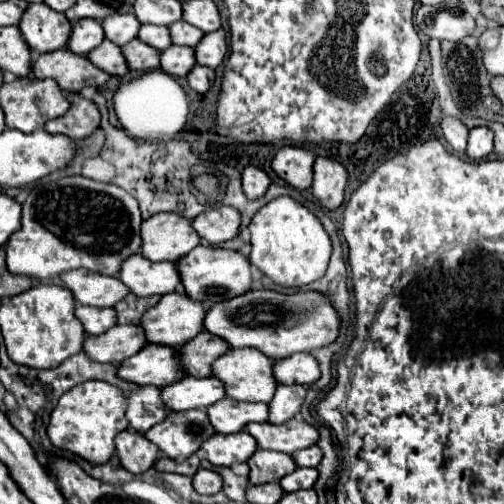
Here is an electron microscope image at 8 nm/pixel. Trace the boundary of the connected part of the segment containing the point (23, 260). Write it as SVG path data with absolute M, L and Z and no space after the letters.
M65 176L53 182L45 182L31 188L27 200L23 202L21 228L11 234L5 244L5 264L11 274L23 274L29 278L53 278L63 270L75 268L87 268L105 276L117 276L121 262L139 252L141 222L143 220L137 200L115 184L95 182L83 176Z

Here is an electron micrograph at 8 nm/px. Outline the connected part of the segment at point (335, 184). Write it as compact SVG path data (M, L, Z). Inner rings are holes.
M317 158L313 164L311 192L325 210L335 210L343 204L347 170L331 158Z

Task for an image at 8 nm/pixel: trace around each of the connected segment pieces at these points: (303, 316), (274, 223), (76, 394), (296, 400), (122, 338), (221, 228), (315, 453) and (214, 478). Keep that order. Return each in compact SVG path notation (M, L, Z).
M251 290L211 306L205 314L203 328L233 348L249 346L271 360L281 360L295 352L309 352L331 344L339 334L339 316L327 298L317 292L297 290L285 296L275 290Z
M289 196L275 198L263 206L249 224L249 262L283 288L301 288L319 280L329 264L331 240L315 214Z
M83 382L75 386L75 390L69 390L63 394L63 398L59 398L57 406L51 412L47 426L51 444L87 460L93 466L105 464L115 452L115 436L127 430L123 398L125 394L115 386L107 386L107 382Z
M277 384L275 396L269 402L269 422L271 424L283 424L289 418L293 418L301 410L305 394L307 394L305 386Z
M113 326L101 336L87 336L83 352L93 362L121 364L131 354L137 354L145 346L143 330L139 326Z
M229 206L211 208L203 214L199 214L191 222L193 230L201 236L201 240L209 242L211 246L235 238L239 234L239 224L241 224L239 212L231 210Z
M311 446L311 448L305 448L305 450L297 450L295 454L291 454L293 462L297 466L317 466L323 458L323 452L317 448L317 446Z
M199 468L197 474L193 476L193 488L199 494L217 494L217 492L221 492L223 484L219 482L219 474L205 470L205 468Z

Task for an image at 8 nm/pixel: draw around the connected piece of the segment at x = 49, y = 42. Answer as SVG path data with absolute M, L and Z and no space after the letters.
M35 4L27 6L19 20L19 30L35 54L53 52L65 48L67 38L71 34L71 24L67 22L65 14L51 10L49 6Z

